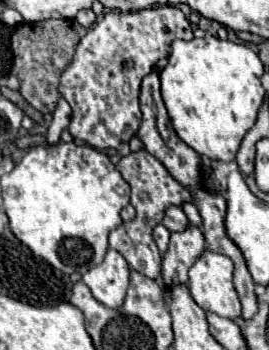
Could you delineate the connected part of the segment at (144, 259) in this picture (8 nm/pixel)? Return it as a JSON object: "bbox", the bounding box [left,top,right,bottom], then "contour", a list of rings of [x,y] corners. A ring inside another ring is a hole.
{"bbox":[109,149,193,279],"contour":[[[139,149],[135,153],[131,151],[129,155],[121,157],[115,167],[131,187],[131,205],[135,207],[137,215],[133,221],[125,221],[109,235],[109,247],[119,251],[131,269],[135,269],[141,275],[147,275],[151,279],[157,279],[161,275],[161,253],[151,237],[153,227],[157,223],[161,223],[161,215],[165,215],[165,207],[183,205],[187,201],[193,201],[191,191],[187,187],[183,187],[177,179],[173,179],[169,175],[169,171],[145,149]]]}

